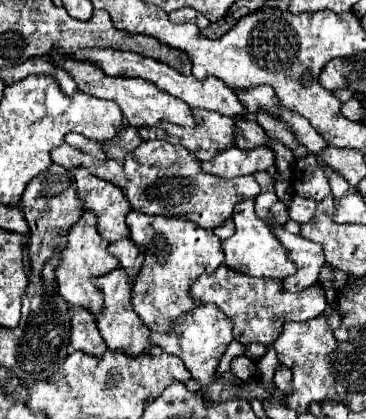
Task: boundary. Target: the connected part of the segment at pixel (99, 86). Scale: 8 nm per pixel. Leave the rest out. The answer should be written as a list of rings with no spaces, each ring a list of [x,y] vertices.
[[[58,50],[52,52],[50,58],[60,68],[64,68],[66,72],[72,74],[72,78],[76,80],[76,84],[80,86],[82,92],[88,92],[88,94],[92,94],[96,98],[106,98],[106,100],[116,102],[130,126],[142,128],[142,126],[158,124],[162,120],[178,124],[178,126],[186,126],[186,128],[194,128],[196,126],[196,118],[192,116],[192,108],[184,100],[180,100],[176,96],[168,96],[168,92],[162,92],[160,88],[156,88],[156,84],[152,84],[148,80],[140,80],[140,78],[110,78],[100,68],[96,68],[94,64],[72,62],[72,60],[64,58],[64,54],[58,52]]]

